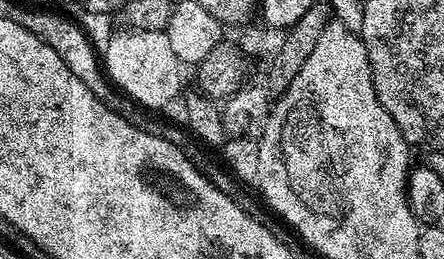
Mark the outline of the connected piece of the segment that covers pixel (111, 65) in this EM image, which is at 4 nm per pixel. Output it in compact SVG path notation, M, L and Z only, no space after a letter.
M121 31L121 35L112 35L102 55L108 79L125 95L148 109L166 106L176 94L181 94L180 67L182 68L182 61L174 53L167 34L164 31Z

